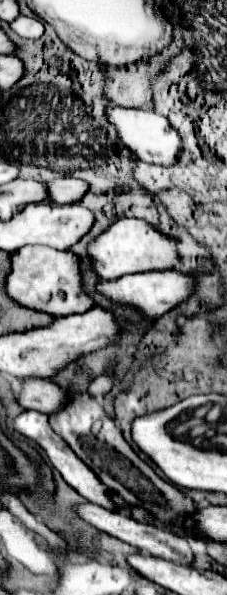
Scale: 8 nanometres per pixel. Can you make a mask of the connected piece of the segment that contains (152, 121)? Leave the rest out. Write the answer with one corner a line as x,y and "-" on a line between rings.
106,105
104,113
108,123
118,131
118,143
130,149
138,159
164,165
164,167
176,161
176,155
180,151
180,139
178,139
178,133
170,127
170,123
162,115
158,115
148,107
132,109
132,107
120,107
120,105

